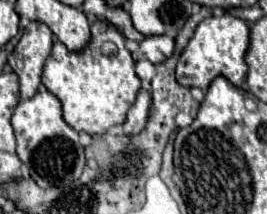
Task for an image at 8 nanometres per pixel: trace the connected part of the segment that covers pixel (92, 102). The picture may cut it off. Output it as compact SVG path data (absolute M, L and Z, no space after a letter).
M96 18L90 22L90 30L94 30L94 38L80 52L70 52L60 40L54 40L52 54L42 70L42 84L60 98L66 124L76 132L94 136L126 120L126 112L134 104L142 80L134 72L132 54L124 44L124 34L116 26Z

